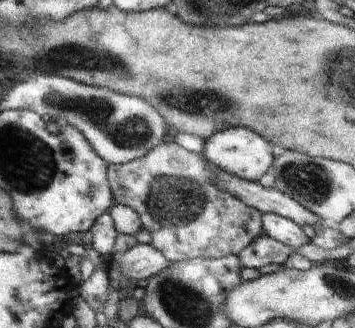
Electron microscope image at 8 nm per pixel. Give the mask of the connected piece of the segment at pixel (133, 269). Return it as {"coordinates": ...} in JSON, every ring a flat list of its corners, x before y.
{"coordinates":[[137,243,131,250,116,257,116,261,119,272,121,271,128,280,157,276,161,270,173,264,149,243]]}

